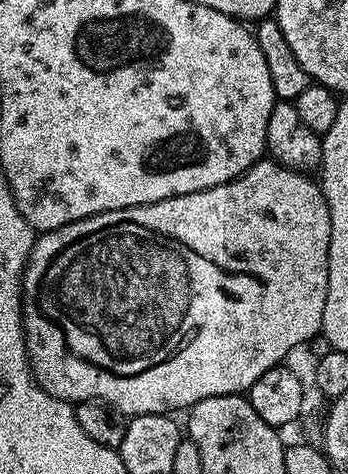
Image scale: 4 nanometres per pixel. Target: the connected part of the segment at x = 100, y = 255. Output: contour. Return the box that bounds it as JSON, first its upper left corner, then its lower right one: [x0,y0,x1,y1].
[22,157,332,417]

